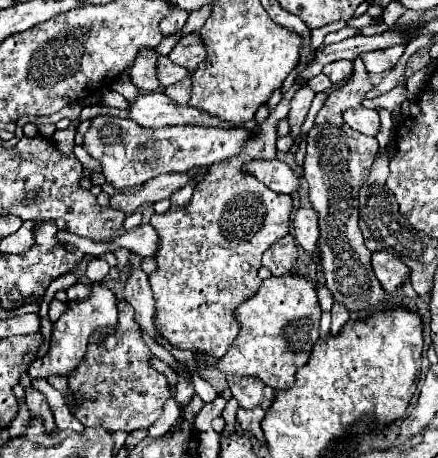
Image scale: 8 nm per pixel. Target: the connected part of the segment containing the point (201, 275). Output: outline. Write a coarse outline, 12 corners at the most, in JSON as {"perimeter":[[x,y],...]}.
{"perimeter":[[388,28],[318,50],[240,154],[154,214],[156,328],[222,358],[292,198],[242,174],[328,62],[408,44]]}

